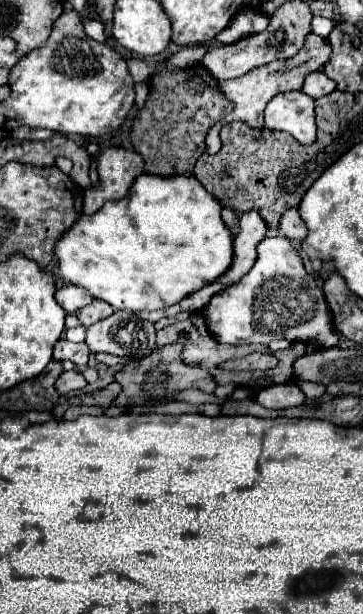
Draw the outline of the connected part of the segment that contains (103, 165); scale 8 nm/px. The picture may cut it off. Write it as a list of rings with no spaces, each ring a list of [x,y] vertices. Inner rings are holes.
[[[109,147],[97,157],[97,173],[101,183],[85,189],[83,213],[91,215],[107,201],[123,199],[133,181],[143,173],[141,155],[123,147]]]

